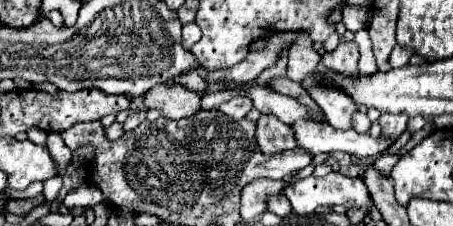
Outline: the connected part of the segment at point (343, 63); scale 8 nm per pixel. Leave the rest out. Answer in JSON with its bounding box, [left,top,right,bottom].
[322,42,358,76]

